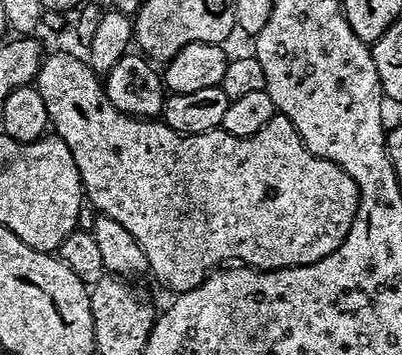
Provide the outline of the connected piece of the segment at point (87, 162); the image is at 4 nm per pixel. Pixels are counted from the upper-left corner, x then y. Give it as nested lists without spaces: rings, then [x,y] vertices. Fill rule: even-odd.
[[[55,52],[52,56],[51,53],[44,55],[43,63],[39,66],[37,87],[45,102],[47,119],[54,135],[60,136],[72,151],[83,181],[83,191],[90,206],[92,204],[96,208],[94,210],[96,213],[121,222],[121,226],[125,226],[125,230],[129,230],[129,234],[137,238],[141,250],[147,256],[150,275],[155,275],[171,294],[193,290],[193,286],[200,284],[206,276],[228,262],[238,262],[240,265],[252,268],[292,268],[302,264],[312,264],[333,254],[333,250],[337,250],[337,246],[341,246],[341,242],[349,234],[359,205],[359,191],[353,178],[349,178],[349,174],[345,174],[345,170],[341,170],[333,162],[310,152],[303,145],[303,140],[297,134],[293,122],[289,122],[289,118],[276,114],[264,128],[257,130],[257,134],[252,136],[234,136],[222,130],[185,136],[182,132],[174,132],[168,124],[158,119],[139,119],[138,116],[127,116],[119,112],[107,95],[104,95],[104,85],[88,61],[83,58],[78,60],[67,52]]]

